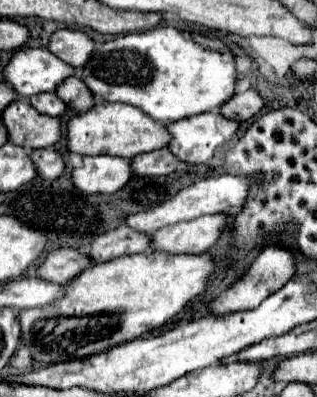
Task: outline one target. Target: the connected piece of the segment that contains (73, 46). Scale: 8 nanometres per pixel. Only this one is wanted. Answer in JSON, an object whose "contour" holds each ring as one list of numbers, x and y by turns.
{"contour":[[57,30,51,36,49,50,71,66,85,66,87,58,91,58,91,50,95,50,95,42,81,30]]}

